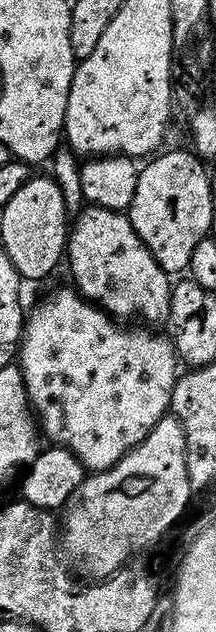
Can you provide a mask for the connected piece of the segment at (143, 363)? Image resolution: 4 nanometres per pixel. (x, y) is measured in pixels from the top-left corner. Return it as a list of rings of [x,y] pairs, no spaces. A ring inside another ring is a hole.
[[[68,288],[55,290],[49,301],[28,314],[20,340],[19,368],[44,436],[46,433],[54,446],[72,451],[86,470],[110,469],[170,412],[171,395],[179,376],[177,349],[166,334],[164,337],[145,329],[124,329],[124,324],[85,300],[76,288]]]

